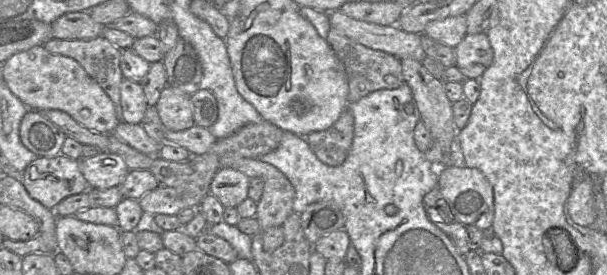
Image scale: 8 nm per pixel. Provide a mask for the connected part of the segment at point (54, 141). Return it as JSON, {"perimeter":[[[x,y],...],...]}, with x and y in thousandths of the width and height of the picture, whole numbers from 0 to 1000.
{"perimeter":[[[46,400],[35,440],[33,509],[61,575],[87,575],[100,556],[110,498],[68,404]]]}

